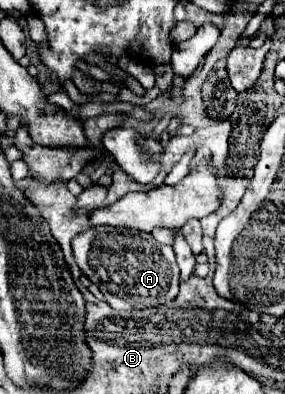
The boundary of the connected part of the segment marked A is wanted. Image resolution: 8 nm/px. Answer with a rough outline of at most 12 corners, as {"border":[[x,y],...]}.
{"border":[[129,228],[71,240],[81,272],[117,312],[179,292],[171,246]]}

